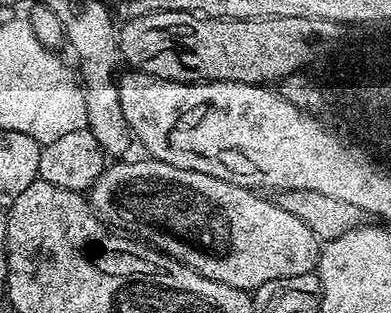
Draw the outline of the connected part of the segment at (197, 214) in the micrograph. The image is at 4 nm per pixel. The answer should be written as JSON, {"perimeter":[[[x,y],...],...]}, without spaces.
{"perimeter":[[[151,158],[132,159],[109,163],[90,190],[92,211],[109,229],[131,234],[231,288],[254,290],[274,278],[309,275],[317,267],[321,241],[277,202],[210,174],[178,170]]]}

